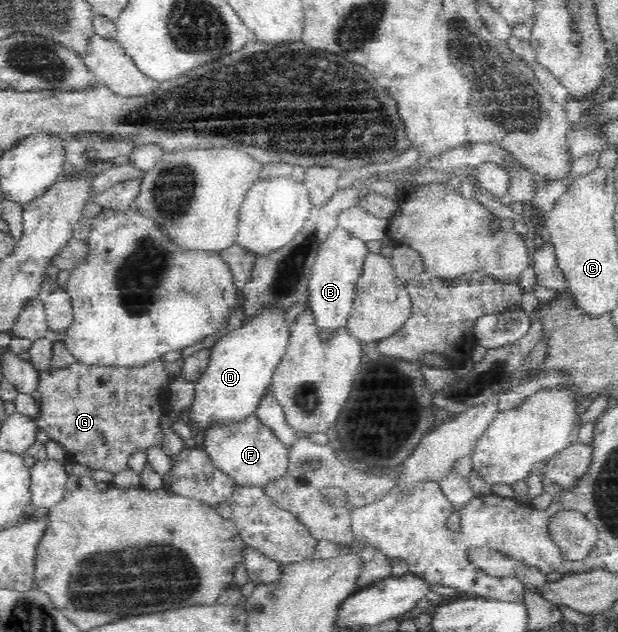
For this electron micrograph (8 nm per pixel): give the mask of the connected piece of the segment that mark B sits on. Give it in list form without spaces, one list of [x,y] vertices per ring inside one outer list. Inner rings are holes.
[[[339,227],[333,230],[316,252],[307,281],[305,301],[306,310],[312,316],[312,326],[316,328],[316,338],[323,345],[331,343],[339,334],[339,330],[347,326],[354,301],[356,280],[359,278],[364,256],[368,252],[365,242],[349,238]]]

